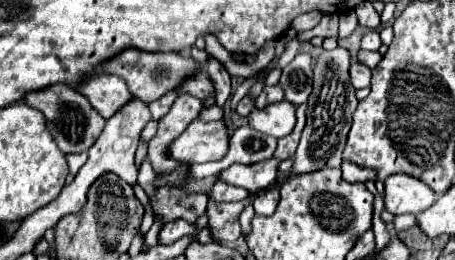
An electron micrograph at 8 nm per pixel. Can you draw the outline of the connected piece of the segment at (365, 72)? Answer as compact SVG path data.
M353 59L353 63L351 63L351 83L355 85L355 89L369 87L369 83L371 83L371 69L363 63L359 63L357 59Z

